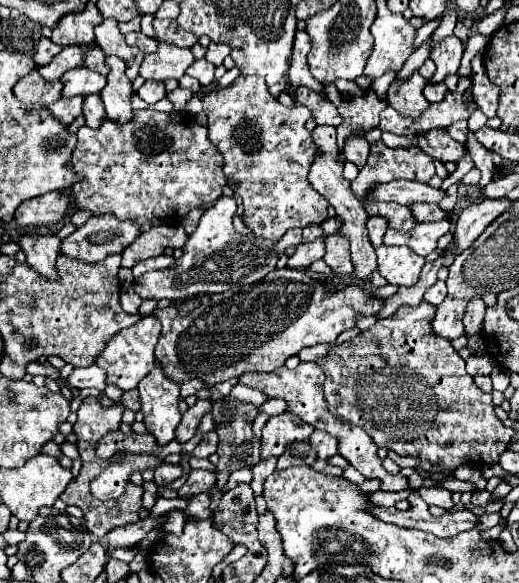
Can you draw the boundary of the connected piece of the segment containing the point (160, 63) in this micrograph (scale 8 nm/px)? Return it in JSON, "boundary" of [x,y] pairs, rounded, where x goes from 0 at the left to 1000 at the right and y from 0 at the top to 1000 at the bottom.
{"boundary":[[[306,72],[303,89],[279,93],[279,103],[272,110],[272,130],[291,137],[322,137],[322,134],[345,137],[372,106],[376,99],[364,82]]]}

